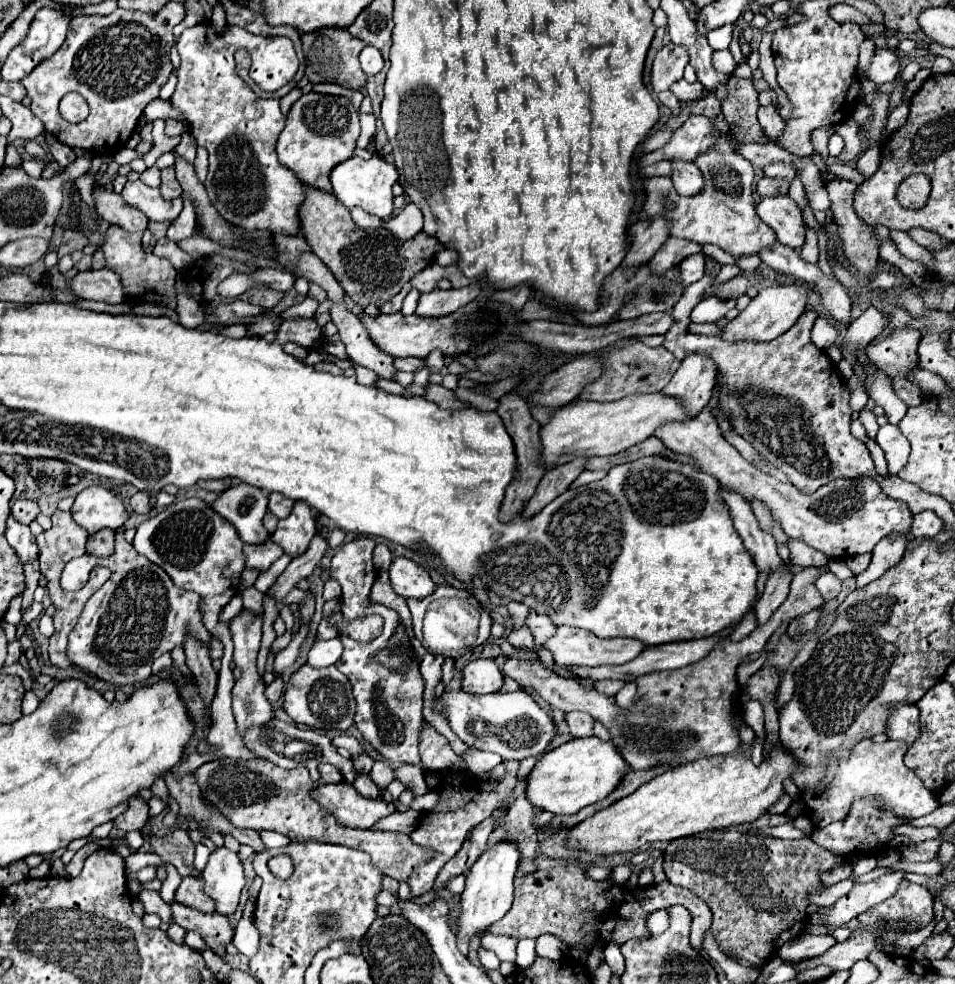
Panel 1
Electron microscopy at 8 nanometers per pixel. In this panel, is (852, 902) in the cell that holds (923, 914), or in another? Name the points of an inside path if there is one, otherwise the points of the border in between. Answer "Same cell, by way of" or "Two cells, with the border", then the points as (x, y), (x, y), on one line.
Two cells, with the border (857, 918), (862, 912), (867, 912), (870, 908), (884, 902), (884, 900), (892, 898), (905, 880)

